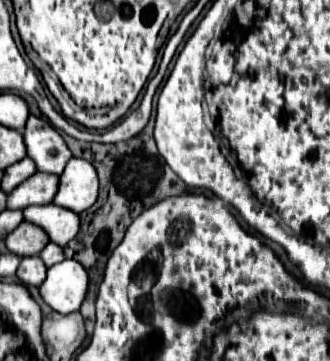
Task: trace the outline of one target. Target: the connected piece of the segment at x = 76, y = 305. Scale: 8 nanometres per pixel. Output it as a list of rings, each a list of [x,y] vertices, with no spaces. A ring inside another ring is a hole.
[[[64,259],[48,269],[46,281],[40,285],[42,299],[58,313],[78,311],[88,291],[88,275],[74,259]]]

